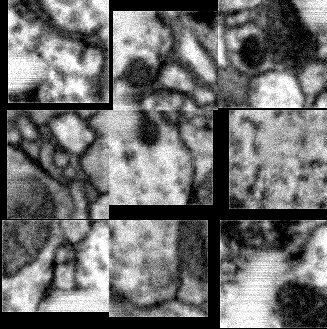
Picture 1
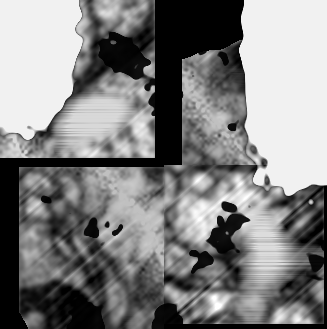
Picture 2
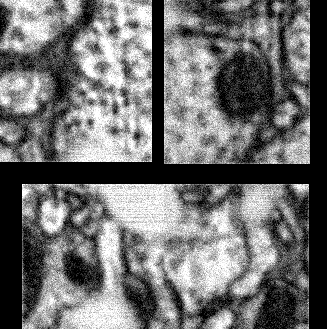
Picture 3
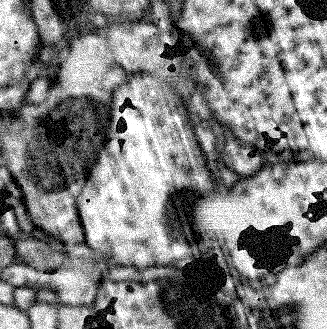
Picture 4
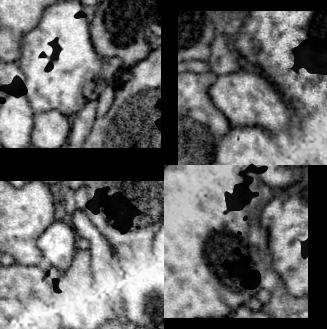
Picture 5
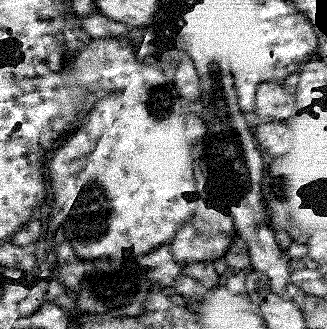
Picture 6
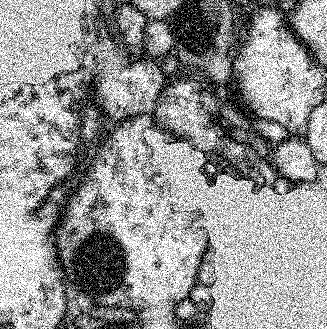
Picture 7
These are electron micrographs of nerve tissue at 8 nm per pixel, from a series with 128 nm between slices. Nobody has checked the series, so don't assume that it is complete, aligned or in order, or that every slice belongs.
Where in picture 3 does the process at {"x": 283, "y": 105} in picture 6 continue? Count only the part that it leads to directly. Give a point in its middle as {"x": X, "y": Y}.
{"x": 217, "y": 190}

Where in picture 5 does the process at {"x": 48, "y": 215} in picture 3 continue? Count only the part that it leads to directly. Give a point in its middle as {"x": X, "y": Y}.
{"x": 58, "y": 244}

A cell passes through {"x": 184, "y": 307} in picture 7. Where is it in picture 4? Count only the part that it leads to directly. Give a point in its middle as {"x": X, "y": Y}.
{"x": 83, "y": 251}

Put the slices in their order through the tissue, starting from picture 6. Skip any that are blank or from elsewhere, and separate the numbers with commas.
6, 3, 2, 7, 4, 1, 5

